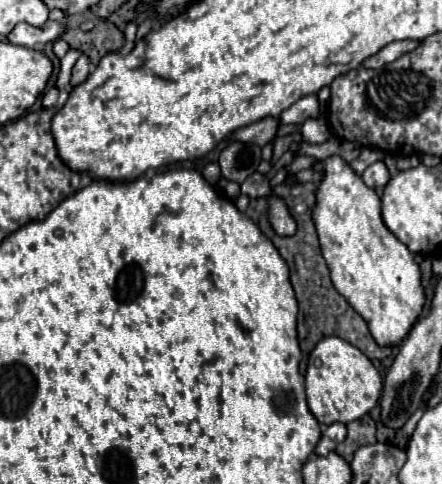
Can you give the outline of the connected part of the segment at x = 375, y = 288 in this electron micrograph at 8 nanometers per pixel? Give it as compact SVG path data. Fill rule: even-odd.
M341 157L319 161L315 169L325 173L317 189L315 227L333 287L367 321L377 345L397 347L425 305L421 269L407 245L385 227L379 195L357 173L351 173Z

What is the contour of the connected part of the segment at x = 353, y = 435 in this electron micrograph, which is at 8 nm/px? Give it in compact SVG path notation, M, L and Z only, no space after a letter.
M363 417L363 419L351 421L351 423L347 425L347 431L349 431L349 433L347 433L347 439L337 445L337 453L339 453L347 463L353 461L353 453L357 451L357 447L377 443L377 439L375 439L375 421L373 421L371 417Z

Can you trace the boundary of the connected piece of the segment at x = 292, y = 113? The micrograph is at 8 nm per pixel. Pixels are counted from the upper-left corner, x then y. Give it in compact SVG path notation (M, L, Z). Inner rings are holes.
M305 95L295 105L285 109L279 119L283 123L299 123L301 125L307 119L319 119L319 117L321 117L321 109L319 109L317 95Z

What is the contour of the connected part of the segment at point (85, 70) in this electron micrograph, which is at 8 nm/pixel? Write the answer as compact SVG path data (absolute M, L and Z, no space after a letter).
M81 55L81 57L77 59L77 63L75 63L75 67L73 67L73 75L71 75L71 85L75 87L75 85L83 83L83 81L87 79L89 71L91 71L91 63L89 63L89 57L87 57L87 55Z

